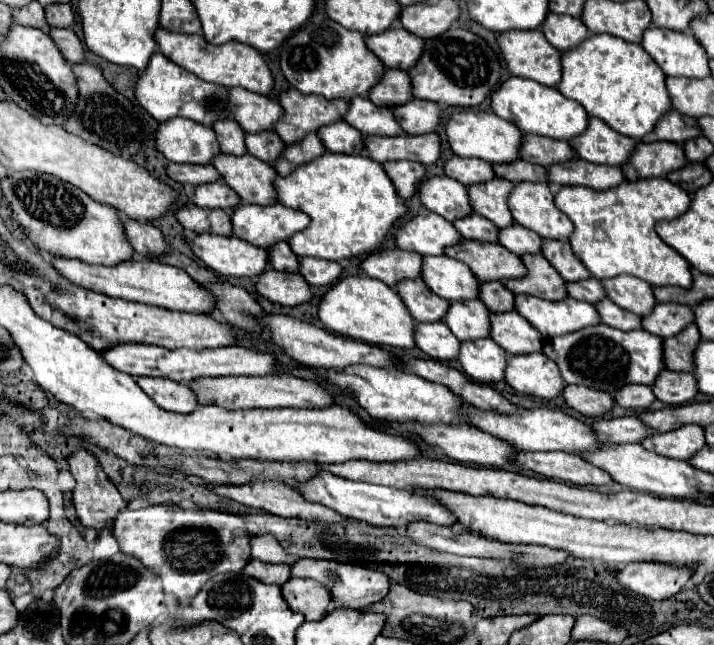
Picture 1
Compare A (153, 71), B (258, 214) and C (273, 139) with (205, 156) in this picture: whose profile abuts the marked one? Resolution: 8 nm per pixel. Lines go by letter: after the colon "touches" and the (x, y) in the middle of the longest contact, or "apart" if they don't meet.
A: touches (186, 118)
B: apart
C: apart

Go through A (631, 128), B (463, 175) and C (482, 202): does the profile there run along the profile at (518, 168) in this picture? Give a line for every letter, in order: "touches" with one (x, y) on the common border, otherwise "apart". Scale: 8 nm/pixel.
A: apart
B: touches (494, 171)
C: touches (506, 179)

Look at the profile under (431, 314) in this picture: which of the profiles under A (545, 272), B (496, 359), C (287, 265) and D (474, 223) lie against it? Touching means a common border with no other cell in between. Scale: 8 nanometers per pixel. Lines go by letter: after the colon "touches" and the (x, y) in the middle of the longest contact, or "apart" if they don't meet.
A: apart
B: apart
C: apart
D: apart

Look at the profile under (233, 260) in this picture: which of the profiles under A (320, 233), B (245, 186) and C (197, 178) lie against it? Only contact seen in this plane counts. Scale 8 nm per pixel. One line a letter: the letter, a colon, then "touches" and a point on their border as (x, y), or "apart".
A: apart
B: apart
C: apart

